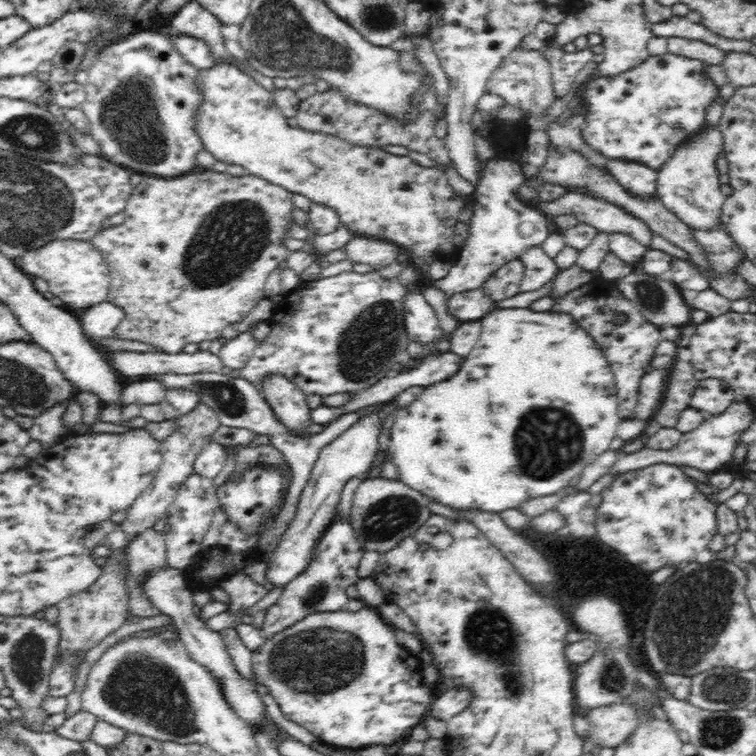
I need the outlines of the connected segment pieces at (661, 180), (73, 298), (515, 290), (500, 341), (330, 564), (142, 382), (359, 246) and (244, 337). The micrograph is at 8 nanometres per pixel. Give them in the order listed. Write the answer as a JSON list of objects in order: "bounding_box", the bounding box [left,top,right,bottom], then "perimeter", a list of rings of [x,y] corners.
[{"bounding_box":[655,123,727,230],"perimeter":[[[706,123],[691,138],[675,147],[675,153],[657,170],[655,195],[683,223],[693,230],[710,230],[721,222],[721,210],[727,196],[722,193],[716,160],[724,155],[724,135],[719,127]]]},{"bounding_box":[17,240,111,314],"perimeter":[[[48,240],[48,244],[36,248],[36,250],[28,250],[24,252],[22,258],[18,258],[17,266],[24,273],[32,278],[40,277],[48,283],[49,292],[54,297],[60,298],[64,303],[63,308],[72,314],[86,311],[87,308],[101,304],[107,300],[109,289],[111,286],[111,274],[109,266],[104,257],[98,252],[91,241],[88,240]]]},{"bounding_box":[480,260,524,301],"perimeter":[[[518,260],[507,262],[498,268],[480,288],[493,301],[502,301],[519,294],[519,285],[524,276],[524,263]]]},{"bounding_box":[387,307,624,513],"perimeter":[[[528,307],[494,308],[492,313],[484,316],[479,322],[482,326],[480,338],[472,352],[464,358],[460,370],[446,380],[423,387],[423,391],[414,402],[398,407],[394,412],[394,424],[390,430],[390,444],[387,452],[400,473],[400,480],[410,488],[426,495],[429,500],[436,500],[444,506],[458,508],[460,511],[499,513],[506,509],[517,508],[519,504],[534,497],[562,493],[563,489],[569,486],[572,478],[581,475],[586,464],[594,462],[596,456],[610,450],[610,444],[616,438],[618,428],[624,419],[618,415],[615,380],[608,362],[604,360],[605,355],[600,352],[592,336],[588,336],[588,332],[585,332],[572,316],[554,311],[534,312]]]},{"bounding_box":[262,514,363,638],"perimeter":[[[336,514],[332,524],[328,524],[326,532],[318,540],[310,565],[285,585],[280,598],[267,608],[262,634],[267,638],[272,638],[272,634],[282,632],[284,628],[296,624],[304,616],[316,614],[316,612],[342,610],[350,600],[346,594],[348,586],[352,586],[360,578],[356,570],[359,568],[362,554],[363,550],[359,540],[355,537],[351,521],[344,522]]]},{"bounding_box":[119,378,167,406],"perimeter":[[[156,378],[129,379],[119,398],[121,406],[159,404],[165,400],[167,388]]]},{"bounding_box":[343,235,400,271],"perimeter":[[[354,235],[350,242],[343,246],[346,258],[353,264],[368,264],[374,271],[396,261],[400,248],[392,242],[375,237]]]},{"bounding_box":[218,326,258,371],"perimeter":[[[251,326],[247,332],[230,338],[226,344],[222,344],[218,356],[226,371],[230,369],[240,371],[251,361],[258,344],[252,336],[252,330],[254,326]]]}]

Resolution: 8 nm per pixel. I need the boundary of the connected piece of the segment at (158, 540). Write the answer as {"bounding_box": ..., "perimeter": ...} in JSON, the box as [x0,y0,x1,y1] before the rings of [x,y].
{"bounding_box":[127,528,166,587],"perimeter":[[[153,528],[134,536],[127,542],[127,558],[129,559],[130,573],[135,584],[142,587],[142,582],[150,576],[149,573],[166,569],[166,545],[162,533]]]}

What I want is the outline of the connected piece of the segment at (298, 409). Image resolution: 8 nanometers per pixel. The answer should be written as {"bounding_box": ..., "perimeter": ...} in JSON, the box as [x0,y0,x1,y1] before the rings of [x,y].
{"bounding_box":[261,374,312,436],"perimeter":[[[272,374],[262,380],[261,392],[275,413],[275,418],[288,431],[294,432],[296,436],[306,436],[305,430],[312,424],[310,406],[306,401],[306,395],[293,382],[281,374]]]}

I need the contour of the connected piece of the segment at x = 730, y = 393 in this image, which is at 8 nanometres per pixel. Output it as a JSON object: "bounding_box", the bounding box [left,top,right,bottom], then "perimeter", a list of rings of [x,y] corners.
{"bounding_box":[690,378,735,415],"perimeter":[[[704,378],[704,380],[698,381],[690,407],[704,412],[706,415],[716,415],[724,412],[734,401],[735,392],[726,381]]]}

